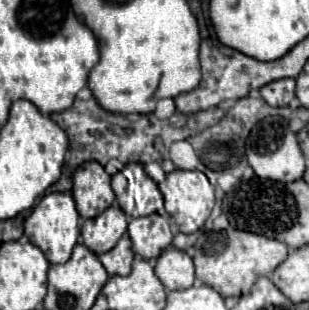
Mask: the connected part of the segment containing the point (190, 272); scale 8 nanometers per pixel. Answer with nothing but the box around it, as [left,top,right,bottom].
[155,246,195,290]

